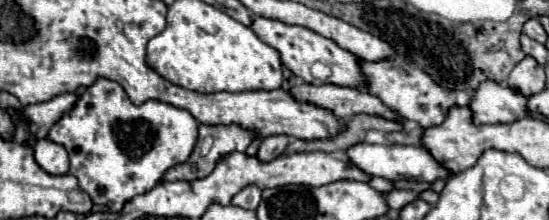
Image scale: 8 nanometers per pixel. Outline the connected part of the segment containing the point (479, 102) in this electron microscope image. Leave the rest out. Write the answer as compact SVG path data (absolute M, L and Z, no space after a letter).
M486 80L474 92L470 108L474 110L476 124L512 124L528 116L526 102L528 98L522 92Z

